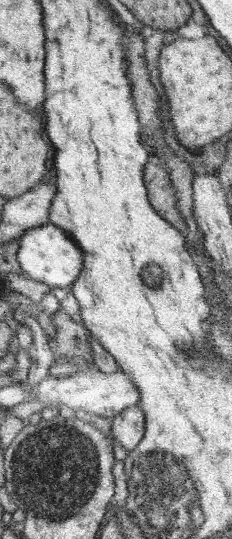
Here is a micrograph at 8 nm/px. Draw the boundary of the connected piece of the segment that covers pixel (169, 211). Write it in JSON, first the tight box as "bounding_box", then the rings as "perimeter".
{"bounding_box":[143,164,185,233],"perimeter":[[[147,164],[143,170],[143,182],[151,208],[163,220],[183,233],[185,223],[176,209],[176,198],[167,170],[155,164]]]}

